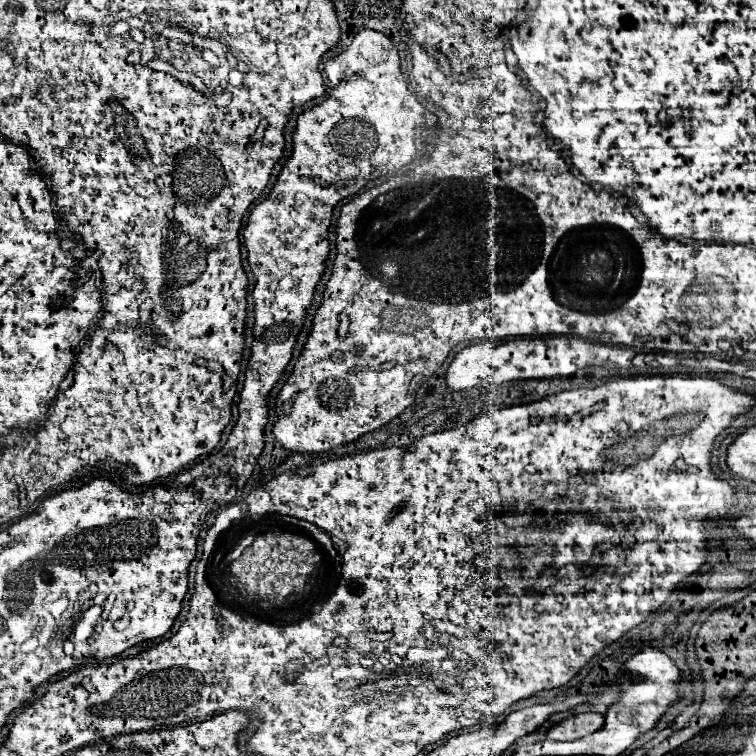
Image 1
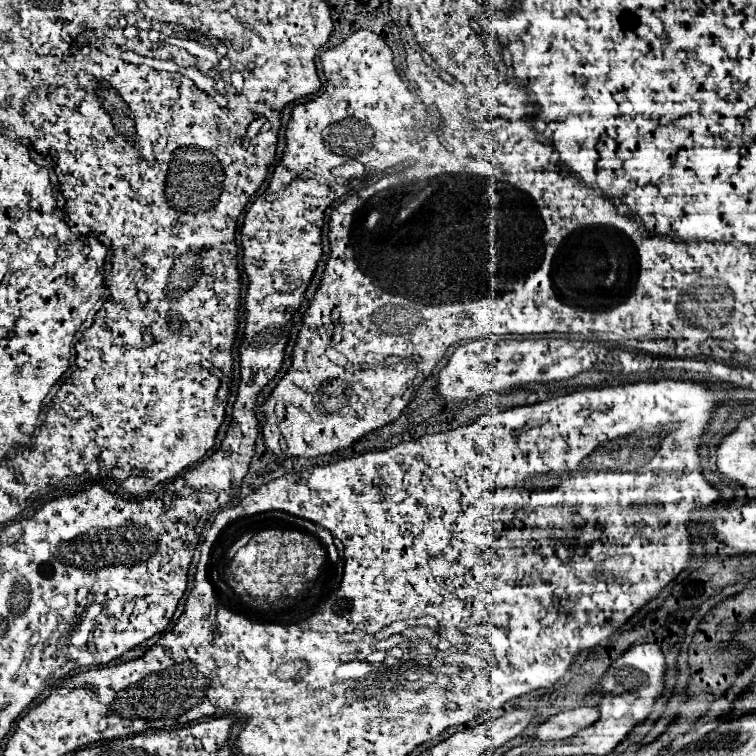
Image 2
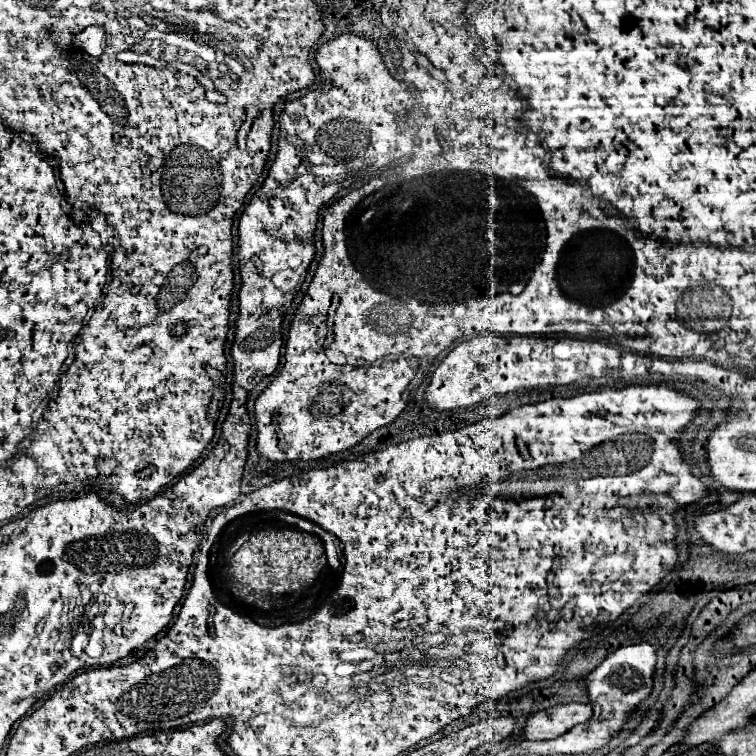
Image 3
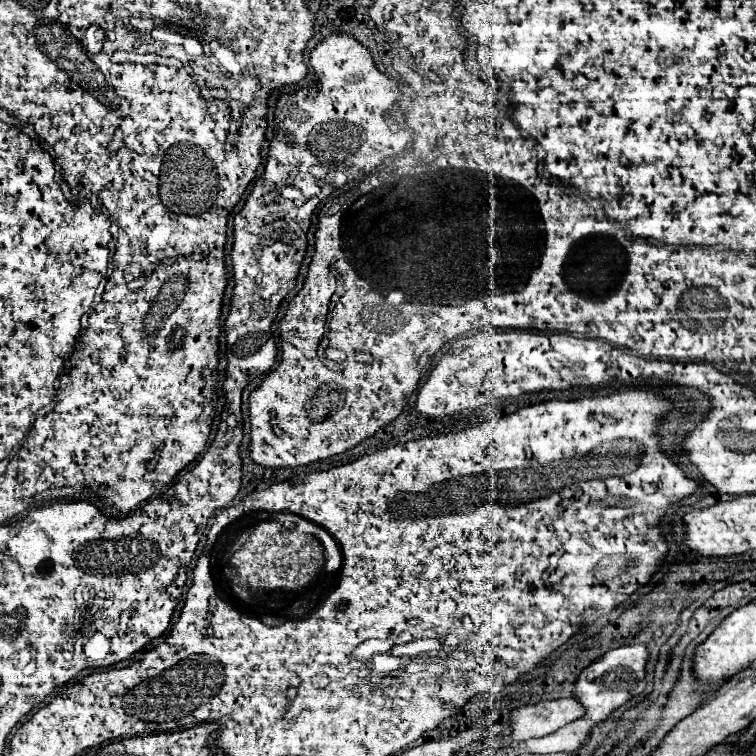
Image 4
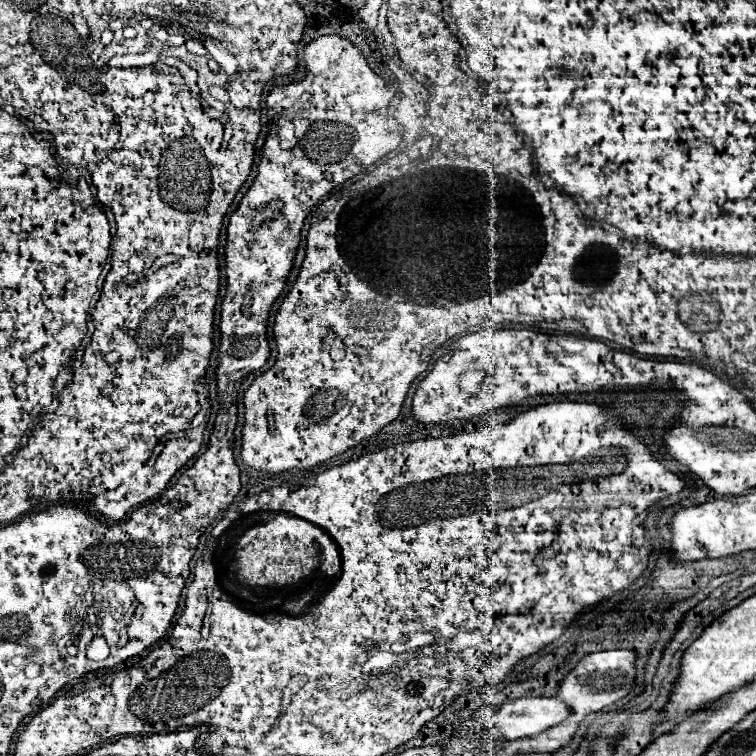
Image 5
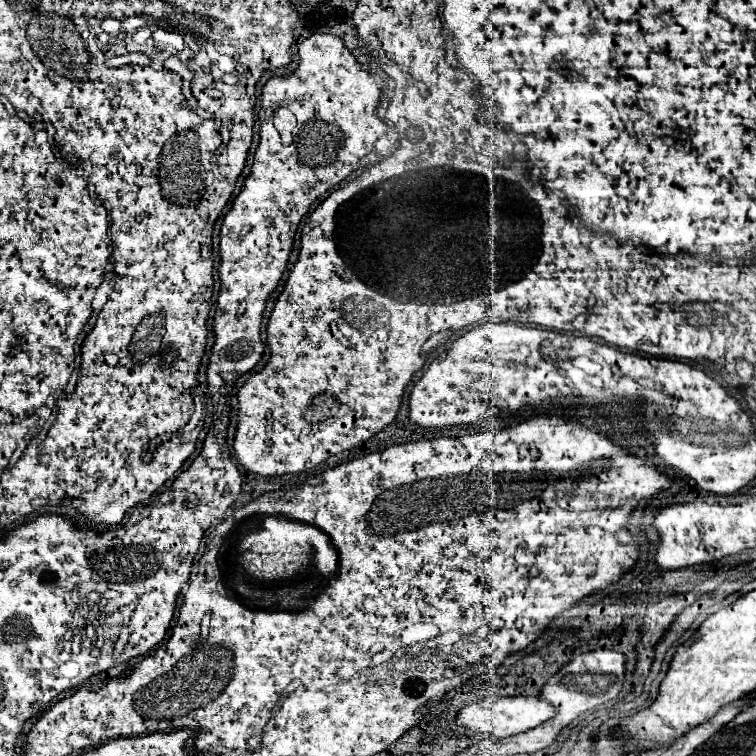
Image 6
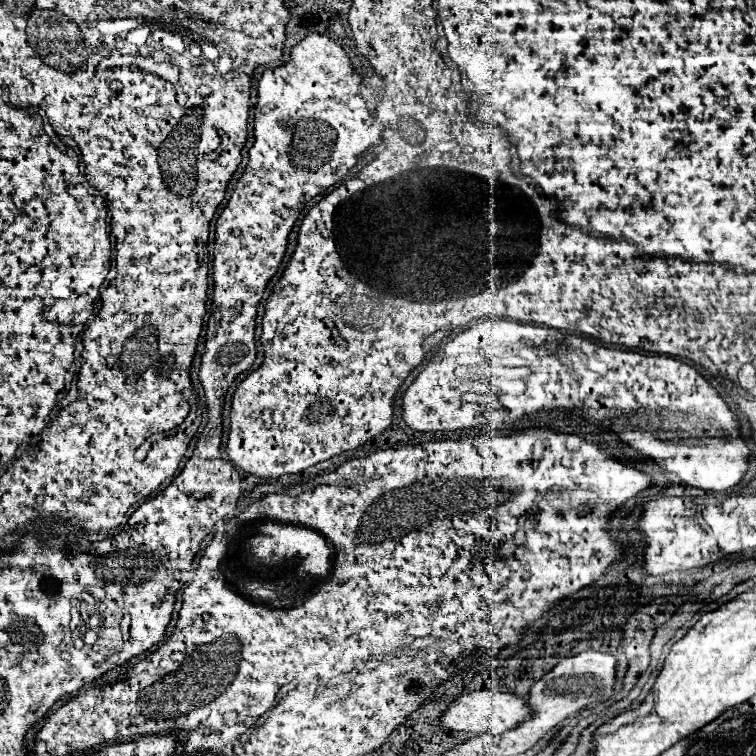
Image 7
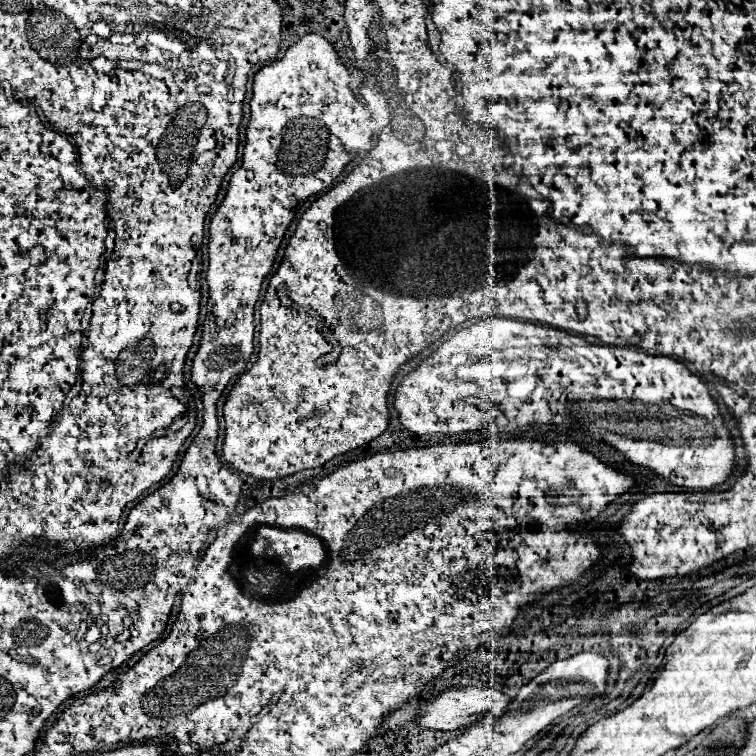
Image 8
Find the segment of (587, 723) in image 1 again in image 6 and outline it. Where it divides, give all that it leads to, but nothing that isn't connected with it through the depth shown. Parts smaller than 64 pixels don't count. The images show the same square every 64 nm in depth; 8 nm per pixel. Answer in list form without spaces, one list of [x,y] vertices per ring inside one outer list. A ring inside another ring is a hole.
[[[514,696],[514,698],[488,698],[488,700],[482,700],[482,702],[468,704],[466,708],[462,708],[458,712],[456,722],[466,726],[466,728],[478,730],[478,732],[508,738],[508,736],[516,736],[520,732],[528,732],[528,730],[552,720],[552,716],[556,716],[556,708],[552,708],[552,704],[544,702],[542,698]]]

